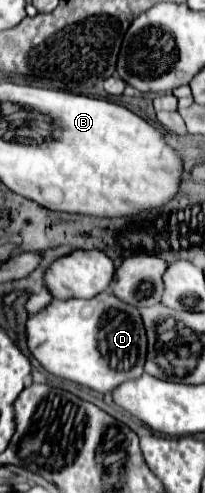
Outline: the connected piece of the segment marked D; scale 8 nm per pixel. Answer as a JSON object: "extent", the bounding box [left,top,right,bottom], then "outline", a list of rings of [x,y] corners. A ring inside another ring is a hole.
{"extent":[25,291,147,393],"outline":[[[103,291],[91,299],[51,301],[25,323],[27,347],[41,367],[61,379],[79,383],[93,391],[109,393],[119,383],[143,373],[147,337],[139,311]]]}

